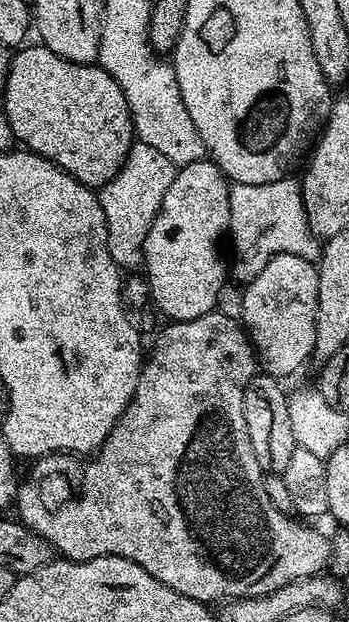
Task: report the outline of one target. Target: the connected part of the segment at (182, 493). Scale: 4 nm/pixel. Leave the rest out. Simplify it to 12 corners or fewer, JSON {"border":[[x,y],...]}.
{"border":[[171,321],[92,460],[37,459],[17,517],[192,600],[321,575],[268,500],[254,347]]}

